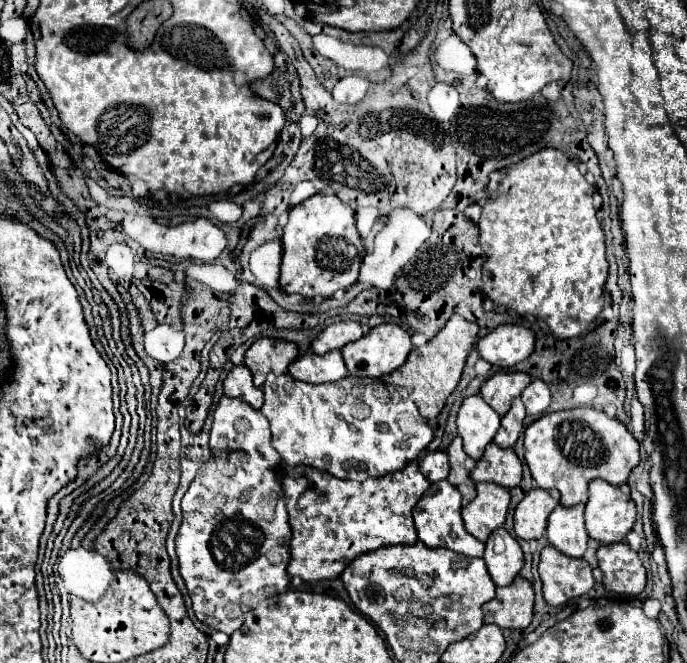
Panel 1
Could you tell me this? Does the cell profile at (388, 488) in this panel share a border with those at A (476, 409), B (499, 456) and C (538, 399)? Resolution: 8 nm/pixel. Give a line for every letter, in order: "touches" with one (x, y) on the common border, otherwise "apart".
A: apart
B: apart
C: apart

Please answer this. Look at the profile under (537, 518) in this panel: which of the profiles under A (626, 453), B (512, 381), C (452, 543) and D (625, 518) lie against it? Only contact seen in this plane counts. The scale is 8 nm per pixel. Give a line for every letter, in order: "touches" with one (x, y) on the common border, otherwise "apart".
A: touches (551, 489)
B: apart
C: apart
D: apart

